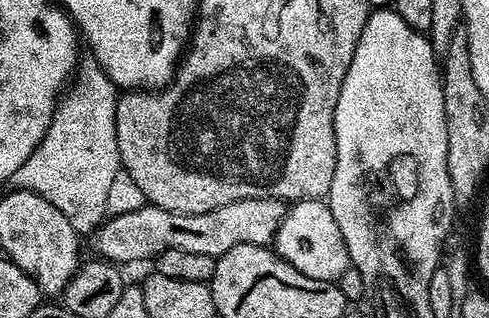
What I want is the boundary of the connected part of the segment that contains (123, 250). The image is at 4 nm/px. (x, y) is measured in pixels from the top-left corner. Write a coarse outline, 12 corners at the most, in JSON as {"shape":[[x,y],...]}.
{"shape":[[277,198],[204,214],[155,204],[110,216],[99,257],[127,266],[164,250],[223,256],[269,245],[288,208]]}

